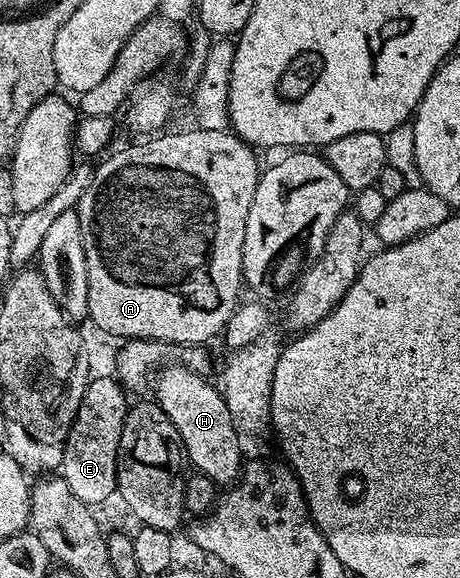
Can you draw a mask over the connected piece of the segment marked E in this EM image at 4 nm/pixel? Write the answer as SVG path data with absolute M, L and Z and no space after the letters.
M92 376L88 380L77 415L71 420L61 466L63 481L69 483L69 491L73 491L81 503L94 507L117 493L117 455L121 427L129 408L127 398L123 385L114 376Z

